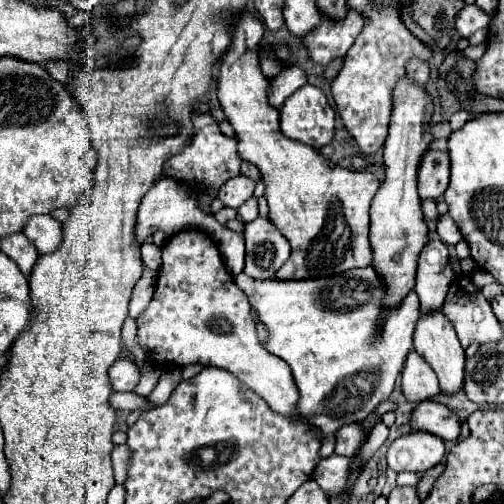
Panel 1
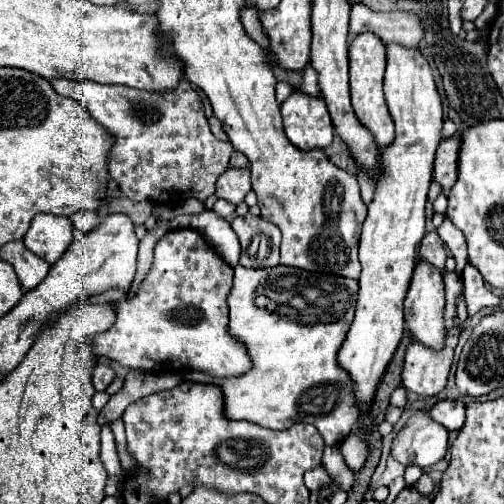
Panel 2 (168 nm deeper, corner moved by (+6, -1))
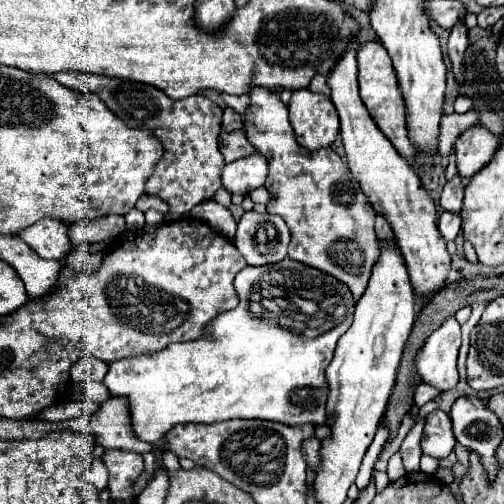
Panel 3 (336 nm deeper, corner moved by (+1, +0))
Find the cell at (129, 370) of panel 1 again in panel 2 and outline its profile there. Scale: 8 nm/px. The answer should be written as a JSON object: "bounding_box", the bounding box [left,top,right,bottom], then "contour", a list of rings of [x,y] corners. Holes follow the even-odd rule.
{"bounding_box":[91,363,115,391],"contour":[[[97,363],[91,371],[91,381],[93,381],[93,387],[95,391],[105,391],[107,385],[115,379],[115,371],[109,367],[109,365],[101,365]]]}

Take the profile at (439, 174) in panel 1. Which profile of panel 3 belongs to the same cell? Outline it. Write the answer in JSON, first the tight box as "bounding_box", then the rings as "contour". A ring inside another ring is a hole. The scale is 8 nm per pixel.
{"bounding_box":[454,126,498,176],"contour":[[[472,126],[462,132],[456,140],[454,154],[456,154],[456,168],[460,176],[474,176],[484,164],[490,162],[498,148],[498,138],[490,134],[486,128]]]}

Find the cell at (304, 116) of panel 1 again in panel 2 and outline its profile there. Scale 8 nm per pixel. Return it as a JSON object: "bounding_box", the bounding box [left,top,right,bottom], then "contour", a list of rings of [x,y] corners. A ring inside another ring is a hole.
{"bounding_box":[281,91,333,151],"contour":[[[293,91],[281,105],[287,139],[301,151],[325,149],[333,141],[333,123],[321,97]]]}

